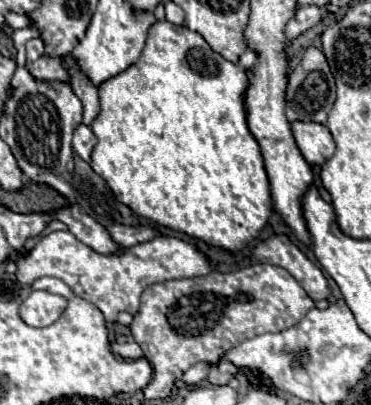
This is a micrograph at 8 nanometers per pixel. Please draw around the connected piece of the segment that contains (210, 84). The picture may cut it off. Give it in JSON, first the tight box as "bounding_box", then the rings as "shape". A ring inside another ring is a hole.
{"bounding_box":[92,21,272,253],"shape":[[[156,21],[148,33],[148,41],[146,47],[140,55],[140,59],[130,65],[124,73],[104,81],[104,85],[98,87],[100,93],[100,113],[96,117],[96,121],[92,123],[92,131],[98,137],[98,143],[92,151],[92,169],[104,177],[104,181],[108,183],[108,187],[112,189],[112,193],[116,195],[116,199],[120,203],[124,203],[126,207],[130,207],[136,215],[154,221],[156,225],[168,227],[172,231],[178,233],[186,233],[194,239],[204,241],[210,247],[228,251],[228,253],[238,253],[244,247],[248,247],[248,243],[252,243],[256,239],[256,235],[260,235],[260,231],[266,227],[270,213],[272,213],[272,197],[270,197],[270,183],[264,171],[264,163],[262,163],[262,153],[260,147],[256,143],[256,139],[252,137],[252,133],[248,131],[246,125],[246,111],[244,111],[244,91],[248,85],[248,77],[246,71],[240,69],[238,65],[226,61],[224,57],[220,57],[218,53],[214,53],[210,49],[210,45],[194,31],[190,31],[188,27],[178,27],[172,25],[168,21]]]}

